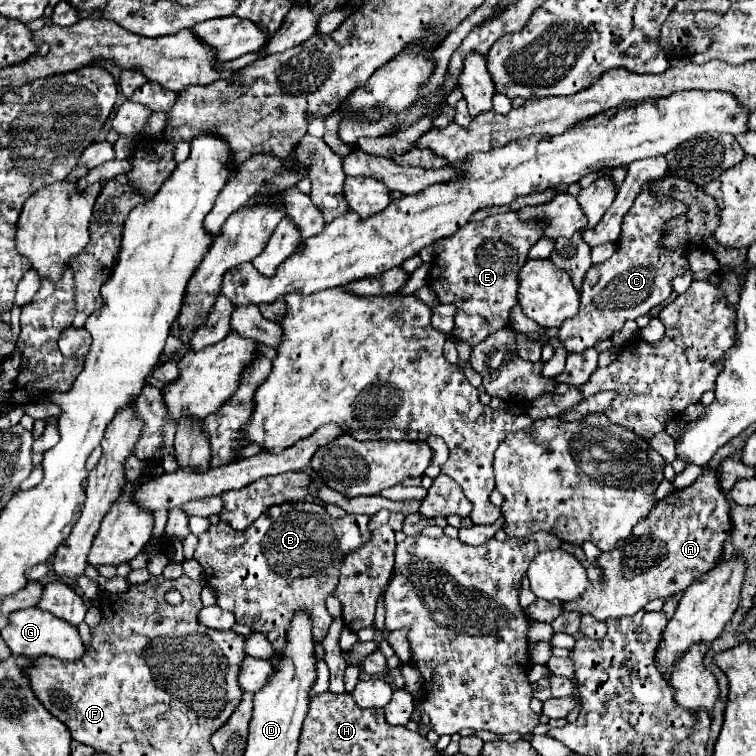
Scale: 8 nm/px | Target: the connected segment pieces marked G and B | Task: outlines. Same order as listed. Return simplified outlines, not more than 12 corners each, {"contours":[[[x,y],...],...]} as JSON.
{"contours":[[[41,608],[9,616],[13,654],[77,660],[77,628]],[[271,506],[199,536],[217,604],[279,652],[297,604],[313,636],[367,514]]]}

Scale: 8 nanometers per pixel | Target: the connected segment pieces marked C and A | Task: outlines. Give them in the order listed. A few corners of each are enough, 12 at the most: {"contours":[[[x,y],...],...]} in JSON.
{"contours":[[[649,184],[623,218],[619,250],[585,274],[579,314],[557,340],[585,352],[649,314],[687,266],[663,252]],[[717,472],[589,562],[563,612],[623,618],[711,570],[731,530]]]}

